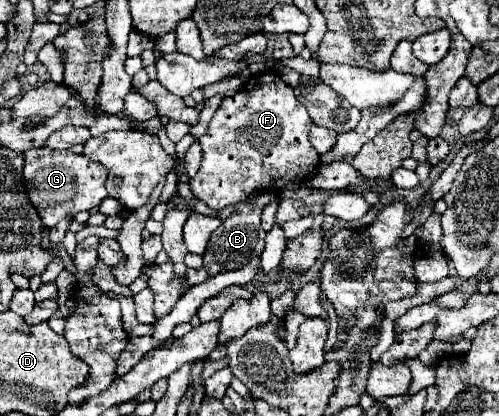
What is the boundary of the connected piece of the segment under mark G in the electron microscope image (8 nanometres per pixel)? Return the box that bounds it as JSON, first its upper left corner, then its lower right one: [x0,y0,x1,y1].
[24,147,108,227]

